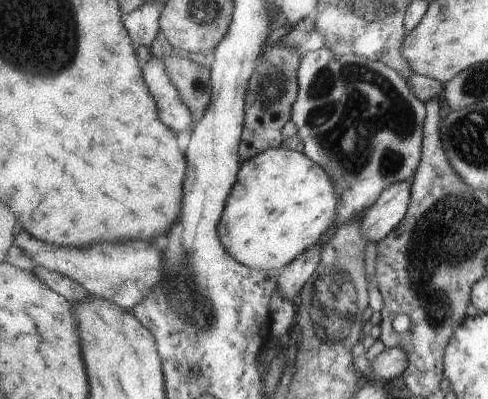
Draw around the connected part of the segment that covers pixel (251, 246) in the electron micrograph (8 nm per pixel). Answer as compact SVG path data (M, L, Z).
M281 146L271 148L242 164L239 181L227 202L220 236L225 247L241 262L260 270L285 269L303 252L322 242L326 233L338 222L340 197L334 177L304 151Z

